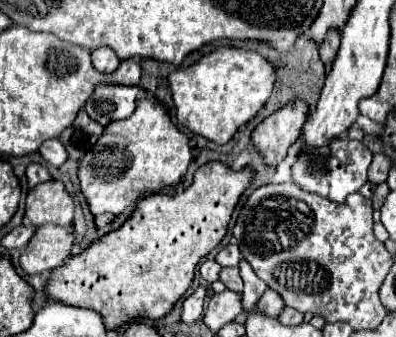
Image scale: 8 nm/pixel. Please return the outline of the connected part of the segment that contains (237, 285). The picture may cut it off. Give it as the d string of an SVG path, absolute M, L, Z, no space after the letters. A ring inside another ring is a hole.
M225 267L225 269L221 269L219 281L225 283L225 287L231 289L231 291L241 291L243 289L243 281L241 281L241 275L239 275L237 267Z

